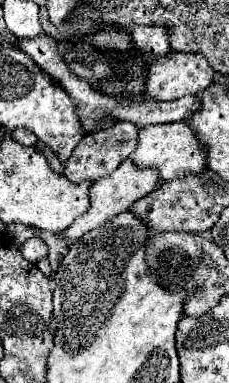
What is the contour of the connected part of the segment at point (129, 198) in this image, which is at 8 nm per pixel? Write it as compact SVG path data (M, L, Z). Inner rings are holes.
M123 160L119 164L119 168L111 174L111 176L105 176L103 180L97 180L91 190L89 190L89 198L91 198L91 208L79 216L65 232L61 232L59 236L61 238L67 238L67 240L77 240L81 238L85 232L105 224L109 218L125 212L131 204L135 204L141 196L147 196L155 186L159 184L159 172L155 172L155 168L135 168L135 164L131 164L131 160Z

